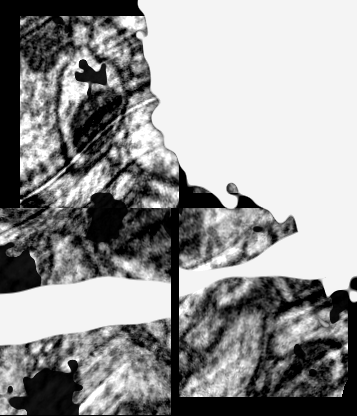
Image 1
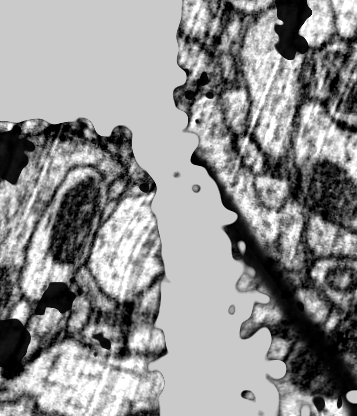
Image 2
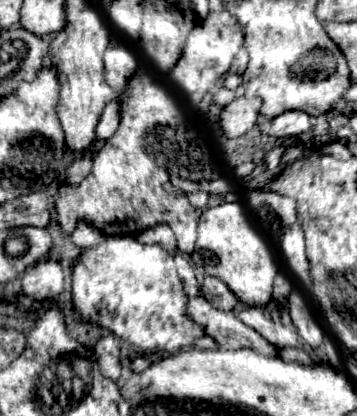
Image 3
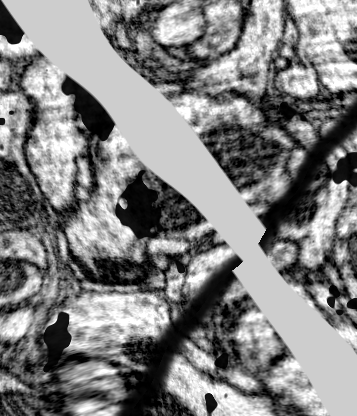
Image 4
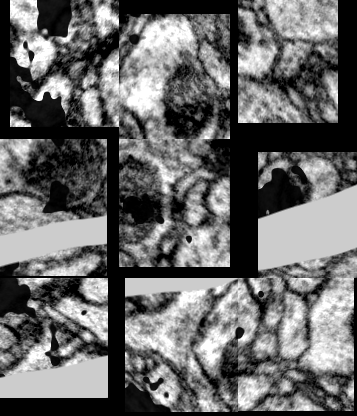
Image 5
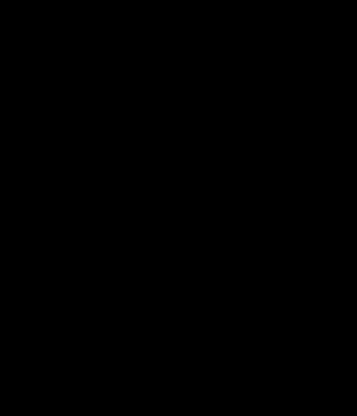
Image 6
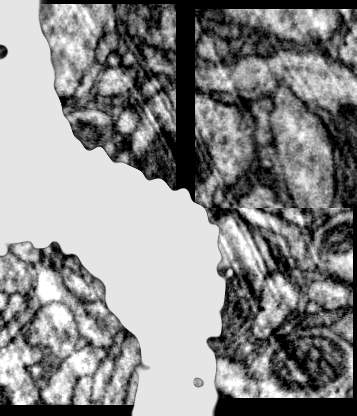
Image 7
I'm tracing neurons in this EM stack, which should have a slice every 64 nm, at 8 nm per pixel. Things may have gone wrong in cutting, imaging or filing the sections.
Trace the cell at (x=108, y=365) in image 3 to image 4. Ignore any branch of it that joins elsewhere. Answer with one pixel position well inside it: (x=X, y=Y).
(x=89, y=377)

